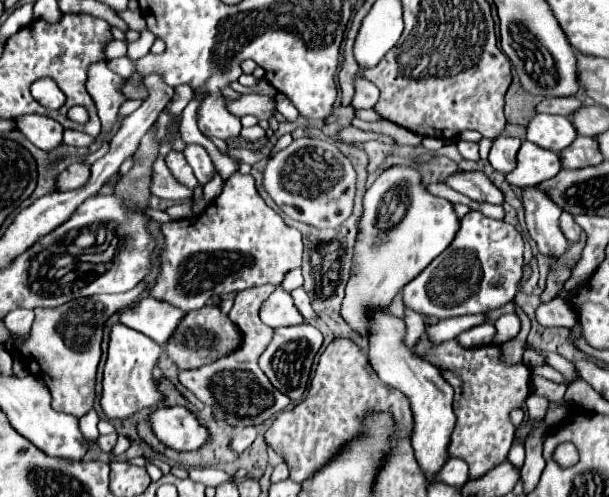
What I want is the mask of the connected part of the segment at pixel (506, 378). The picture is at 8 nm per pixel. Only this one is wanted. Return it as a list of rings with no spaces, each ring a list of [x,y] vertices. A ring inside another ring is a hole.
[[[425,336],[417,344],[417,352],[425,352],[425,356],[429,356],[429,362],[441,368],[445,380],[449,380],[455,390],[453,410],[457,412],[457,424],[451,434],[449,454],[463,458],[469,464],[469,476],[473,480],[483,478],[489,470],[507,460],[515,434],[509,412],[513,408],[519,408],[529,396],[531,370],[525,364],[503,364],[499,360],[499,346],[461,348],[457,340],[451,340],[451,344],[441,344],[437,352],[429,352],[429,348],[423,348],[423,344]],[[459,410],[465,412],[459,416]]]

